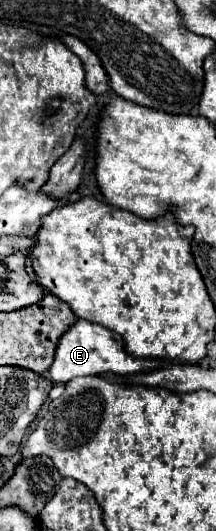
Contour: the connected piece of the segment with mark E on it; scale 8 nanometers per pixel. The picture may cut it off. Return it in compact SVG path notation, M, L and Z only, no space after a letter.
M75 320L73 326L69 326L69 330L61 336L61 342L57 342L57 352L55 352L55 360L49 368L49 374L53 378L55 384L65 384L77 376L95 376L101 372L113 372L117 376L127 376L127 374L139 374L145 370L153 370L157 362L147 360L145 358L137 358L131 354L125 354L123 342L119 338L117 332L101 326L101 324L93 324L89 320Z

